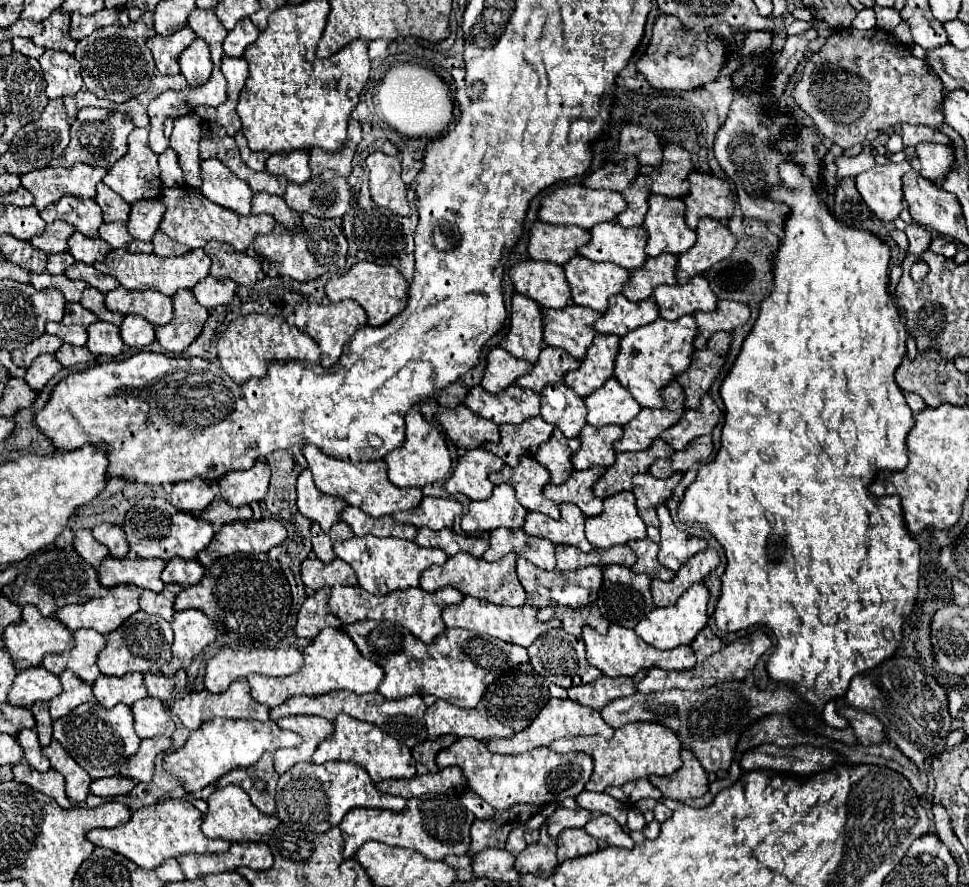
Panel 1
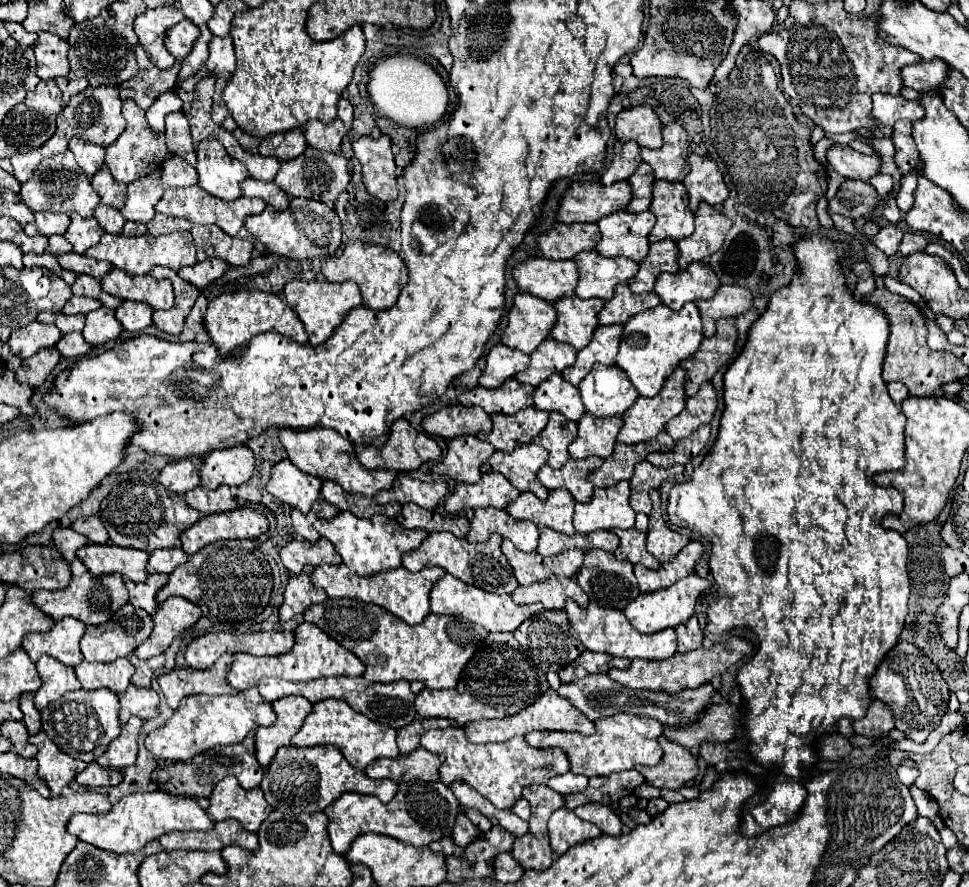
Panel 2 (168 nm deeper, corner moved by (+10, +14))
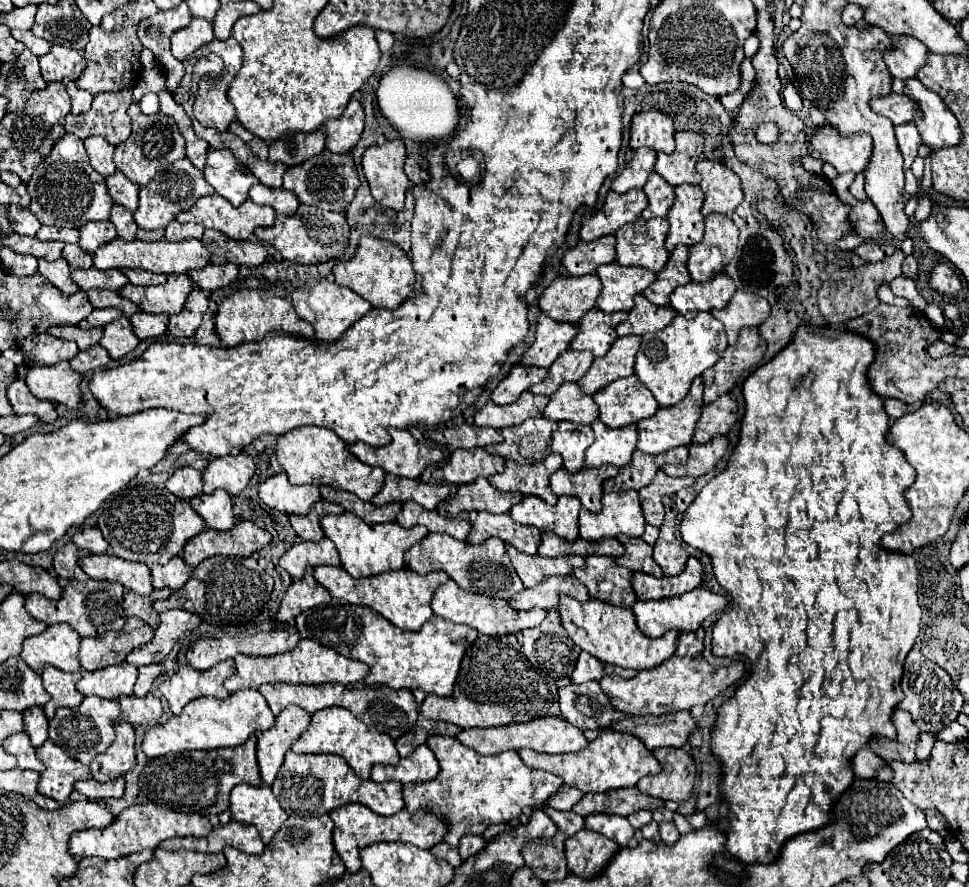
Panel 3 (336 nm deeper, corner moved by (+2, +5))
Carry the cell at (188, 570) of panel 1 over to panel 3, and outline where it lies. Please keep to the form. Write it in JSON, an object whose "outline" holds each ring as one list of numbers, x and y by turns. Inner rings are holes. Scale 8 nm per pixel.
{"outline":[[173,557,167,565,151,565,151,579,153,579,153,587,161,589,161,587,169,587,173,591,181,589,183,583,187,583,187,579,191,577,193,567,187,565,181,557]]}

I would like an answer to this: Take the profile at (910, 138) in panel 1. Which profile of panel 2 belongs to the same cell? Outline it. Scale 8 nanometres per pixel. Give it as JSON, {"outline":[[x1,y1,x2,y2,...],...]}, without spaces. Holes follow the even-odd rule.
{"outline":[[873,94,873,118,883,126,893,126,897,120,921,120,925,110,919,102,905,100,903,96]]}

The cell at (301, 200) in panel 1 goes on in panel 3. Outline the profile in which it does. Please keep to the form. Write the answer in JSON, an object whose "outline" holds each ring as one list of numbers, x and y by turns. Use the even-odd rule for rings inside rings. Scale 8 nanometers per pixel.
{"outline":[[327,149,321,151,319,155,311,157,309,161,305,161,303,165,297,165,295,169,287,169,287,173,283,177,283,189,295,193,301,203,315,205,315,207,327,209,327,211,337,211,337,213,345,213,345,209,353,201,359,185,361,185,361,181,359,181,353,157,349,153,335,155]]}

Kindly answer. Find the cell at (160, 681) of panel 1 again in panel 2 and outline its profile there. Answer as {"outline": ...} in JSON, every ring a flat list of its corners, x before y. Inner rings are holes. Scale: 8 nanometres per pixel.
{"outline":[[131,654,131,656,129,656,129,660,131,660,131,664,135,666,135,674,133,674,131,682,133,682,135,686,151,686,151,678,153,678,155,670,163,666,165,656,163,656,163,654,159,654,159,656,149,658,149,660,139,660,137,656,133,656,133,654]]}

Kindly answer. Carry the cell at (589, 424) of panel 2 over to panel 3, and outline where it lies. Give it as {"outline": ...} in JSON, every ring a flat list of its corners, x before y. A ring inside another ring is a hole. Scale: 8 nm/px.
{"outline":[[597,419,591,425,591,429,595,433,595,443,585,451,587,467,601,467,601,465,625,467,631,461,631,453,637,445,635,425,611,429]]}

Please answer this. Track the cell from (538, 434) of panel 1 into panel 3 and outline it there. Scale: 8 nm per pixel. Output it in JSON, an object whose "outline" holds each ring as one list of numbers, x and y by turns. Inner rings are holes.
{"outline":[[535,417,527,419,521,425,505,427,499,431,505,441,501,445,495,445,493,453,517,463,539,463,551,453,549,445,555,429,557,423,545,417]]}

